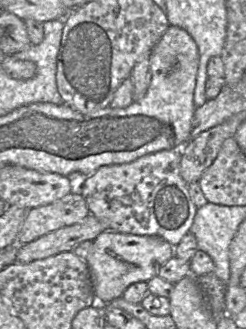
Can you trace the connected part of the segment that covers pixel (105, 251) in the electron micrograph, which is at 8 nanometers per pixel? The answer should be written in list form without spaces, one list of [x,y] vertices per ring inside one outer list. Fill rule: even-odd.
[[[106,230],[94,240],[86,258],[97,302],[106,305],[122,296],[133,283],[148,282],[174,255],[175,248],[156,236],[134,235]]]

